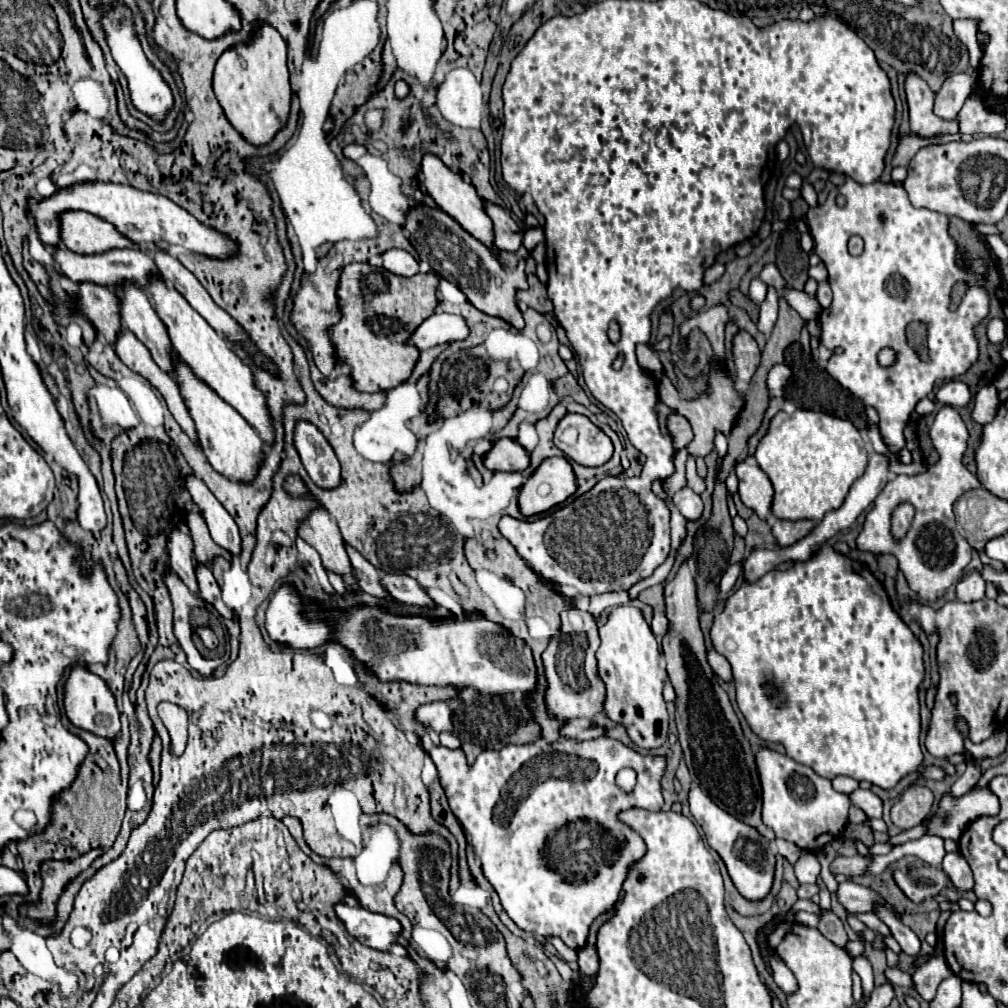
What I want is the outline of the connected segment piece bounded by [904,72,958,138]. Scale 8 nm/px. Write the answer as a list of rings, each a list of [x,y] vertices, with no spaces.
[[[908,72],[904,80],[906,100],[910,108],[910,128],[918,136],[936,136],[936,134],[956,134],[958,132],[958,120],[946,122],[932,114],[934,104],[934,92],[928,88],[920,76],[912,76]]]

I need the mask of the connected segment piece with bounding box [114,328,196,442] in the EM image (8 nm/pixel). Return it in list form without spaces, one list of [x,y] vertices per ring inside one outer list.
[[[122,328],[120,330],[120,340],[116,340],[116,344],[114,344],[114,352],[130,370],[134,370],[142,378],[146,378],[156,390],[160,390],[160,394],[164,396],[164,400],[168,404],[168,410],[172,412],[176,422],[196,442],[194,422],[192,422],[192,418],[190,418],[190,414],[184,406],[184,400],[180,396],[180,390],[178,390],[174,378],[158,368],[158,364],[150,356],[148,348],[128,328],[126,330]]]

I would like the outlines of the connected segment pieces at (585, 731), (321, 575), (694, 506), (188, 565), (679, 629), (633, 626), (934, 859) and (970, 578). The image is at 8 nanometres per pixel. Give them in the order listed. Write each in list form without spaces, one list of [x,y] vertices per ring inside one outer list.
[[[566,722],[562,728],[560,728],[560,736],[562,738],[578,738],[578,740],[590,740],[590,738],[602,738],[606,734],[606,728],[604,726],[598,726],[598,724],[590,724],[586,726],[586,722]]]
[[[296,538],[296,550],[298,550],[300,560],[308,562],[308,564],[314,568],[314,572],[316,572],[318,582],[322,584],[322,588],[324,588],[328,594],[334,594],[334,588],[330,586],[330,582],[328,582],[328,574],[326,574],[326,570],[324,570],[324,566],[322,566],[320,554],[318,554],[308,542],[304,542],[302,538]]]
[[[684,486],[680,492],[672,496],[672,500],[680,500],[680,512],[685,519],[695,521],[702,514],[702,500],[698,494],[694,494],[688,486]]]
[[[172,528],[172,532],[168,532],[168,556],[170,556],[170,570],[174,570],[182,582],[196,594],[198,586],[196,586],[196,574],[194,574],[194,566],[196,566],[196,558],[192,552],[192,538],[188,530],[182,528]]]
[[[686,560],[674,580],[666,582],[664,602],[670,628],[662,638],[662,652],[668,664],[670,682],[676,690],[676,726],[690,776],[722,810],[744,824],[754,826],[766,840],[772,842],[776,834],[764,826],[760,818],[762,794],[750,742],[744,738],[728,694],[720,688],[716,674],[706,660],[704,636],[698,624],[696,586]]]
[[[622,604],[616,606],[610,616],[608,622],[604,626],[600,626],[600,648],[596,652],[598,658],[598,672],[600,678],[606,682],[606,704],[604,704],[604,714],[608,714],[614,722],[626,726],[628,736],[642,748],[658,748],[666,742],[668,738],[668,712],[666,712],[666,702],[662,698],[662,688],[666,682],[666,670],[662,670],[660,666],[660,648],[658,642],[648,626],[648,622],[644,620],[640,608],[632,606],[632,604]]]
[[[926,834],[926,836],[922,836],[922,838],[926,838],[926,840],[922,840],[920,844],[920,852],[918,854],[914,854],[914,856],[918,856],[920,860],[924,860],[926,864],[930,864],[930,866],[940,866],[940,862],[942,862],[942,858],[944,858],[944,854],[946,854],[946,850],[944,850],[944,840],[940,840],[940,836],[932,836],[932,834]]]
[[[970,572],[968,576],[964,576],[958,586],[956,586],[956,594],[960,602],[976,602],[984,598],[984,580],[980,576],[980,572]]]

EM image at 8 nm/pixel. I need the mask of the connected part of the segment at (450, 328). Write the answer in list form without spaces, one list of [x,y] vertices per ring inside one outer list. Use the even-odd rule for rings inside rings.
[[[436,310],[428,320],[424,320],[412,332],[412,340],[408,340],[408,344],[416,344],[416,348],[426,350],[436,344],[464,340],[466,336],[468,336],[468,326],[462,316],[454,316],[454,314]]]

